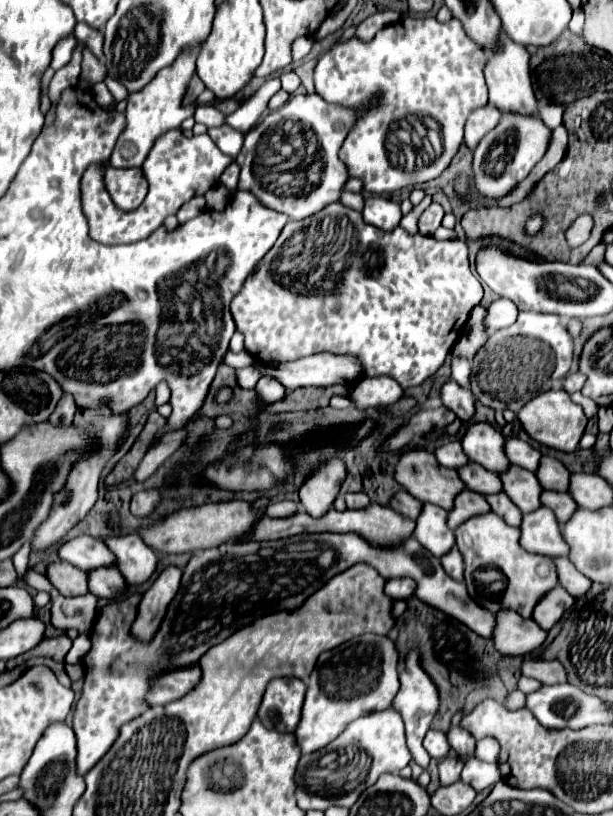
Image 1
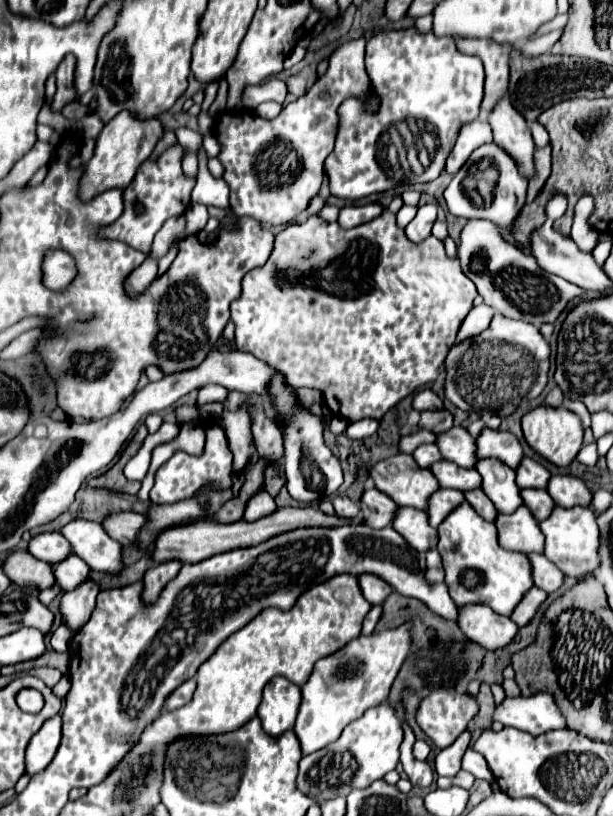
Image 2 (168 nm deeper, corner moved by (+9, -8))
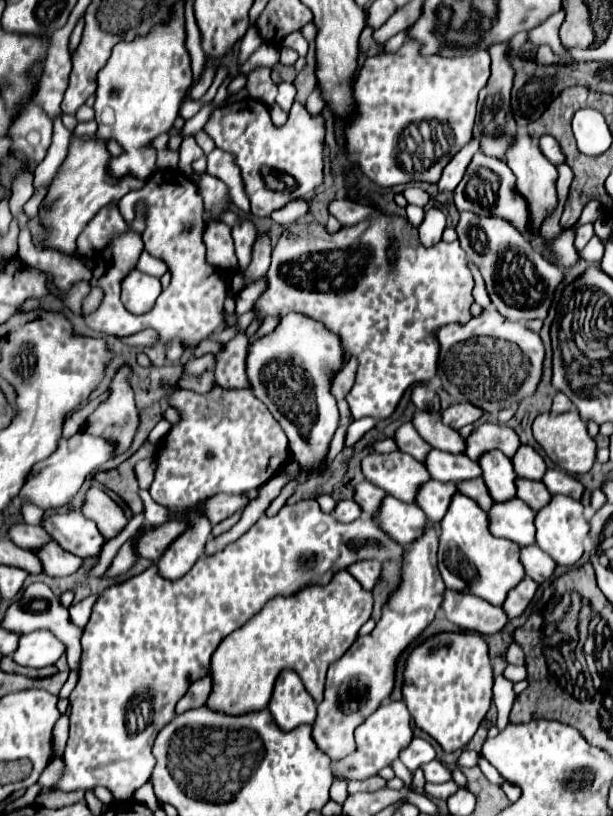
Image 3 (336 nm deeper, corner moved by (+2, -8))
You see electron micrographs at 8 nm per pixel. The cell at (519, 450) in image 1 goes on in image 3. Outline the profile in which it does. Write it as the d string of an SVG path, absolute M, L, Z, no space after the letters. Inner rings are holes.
M484 423L472 431L472 435L466 439L466 455L474 461L482 457L482 453L488 451L502 451L506 457L514 457L520 449L520 437L514 429L500 425L500 423Z

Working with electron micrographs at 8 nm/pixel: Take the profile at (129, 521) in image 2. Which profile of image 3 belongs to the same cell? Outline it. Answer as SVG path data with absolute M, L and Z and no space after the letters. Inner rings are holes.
M92 487L88 491L82 513L84 517L92 519L98 525L100 533L106 539L116 537L128 525L128 517L124 515L124 509L98 487Z

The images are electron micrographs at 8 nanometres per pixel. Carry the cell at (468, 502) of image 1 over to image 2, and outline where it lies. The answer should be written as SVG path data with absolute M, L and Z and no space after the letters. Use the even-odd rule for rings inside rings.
M439 489L431 495L431 501L427 503L427 515L429 515L429 525L437 527L459 503L463 503L465 497L457 489Z

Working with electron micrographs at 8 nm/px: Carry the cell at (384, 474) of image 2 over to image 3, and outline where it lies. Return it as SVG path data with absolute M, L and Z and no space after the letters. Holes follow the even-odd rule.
M402 451L388 455L372 453L364 457L362 473L370 483L404 503L416 503L418 489L432 479L424 463Z

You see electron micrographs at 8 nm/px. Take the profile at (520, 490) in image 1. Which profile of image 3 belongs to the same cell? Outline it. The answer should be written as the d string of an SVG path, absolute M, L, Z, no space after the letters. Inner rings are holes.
M484 453L478 463L482 467L482 479L494 501L510 501L510 497L516 497L518 475L504 453Z

